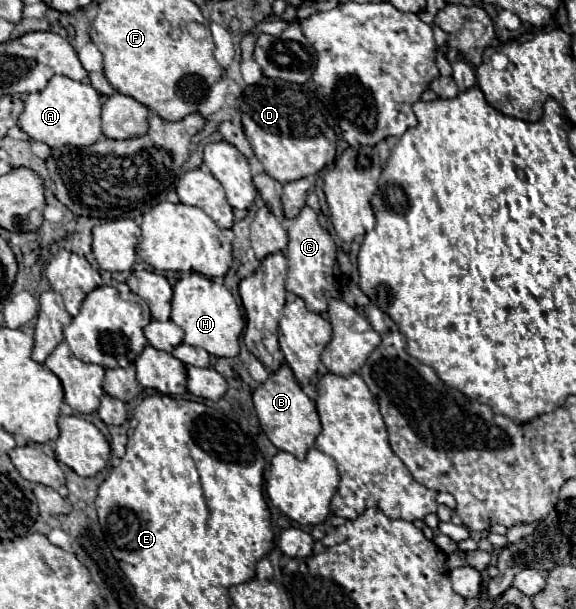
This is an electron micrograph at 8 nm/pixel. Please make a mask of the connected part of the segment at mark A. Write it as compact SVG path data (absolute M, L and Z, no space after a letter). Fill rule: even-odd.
M52 76L48 86L40 92L32 92L24 98L24 112L18 118L18 126L30 136L30 140L54 146L92 146L102 138L100 130L102 96L88 82L74 82L66 76Z

